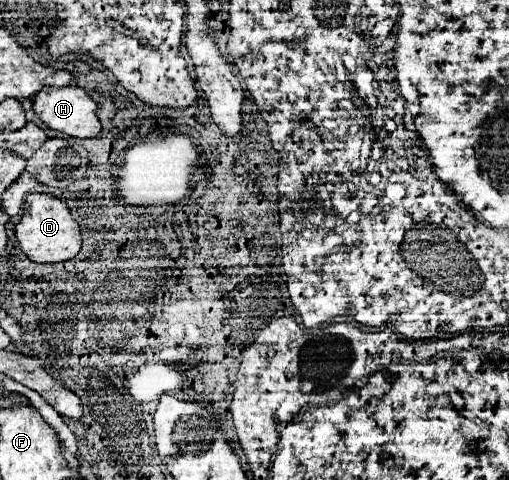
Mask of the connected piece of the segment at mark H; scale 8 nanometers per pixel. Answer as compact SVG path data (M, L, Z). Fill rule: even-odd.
M45 86L33 98L33 112L41 118L41 122L47 128L59 130L71 138L95 138L101 132L101 122L95 116L95 108L97 104L91 100L91 96L83 88L77 88L77 86L65 86L65 88Z

